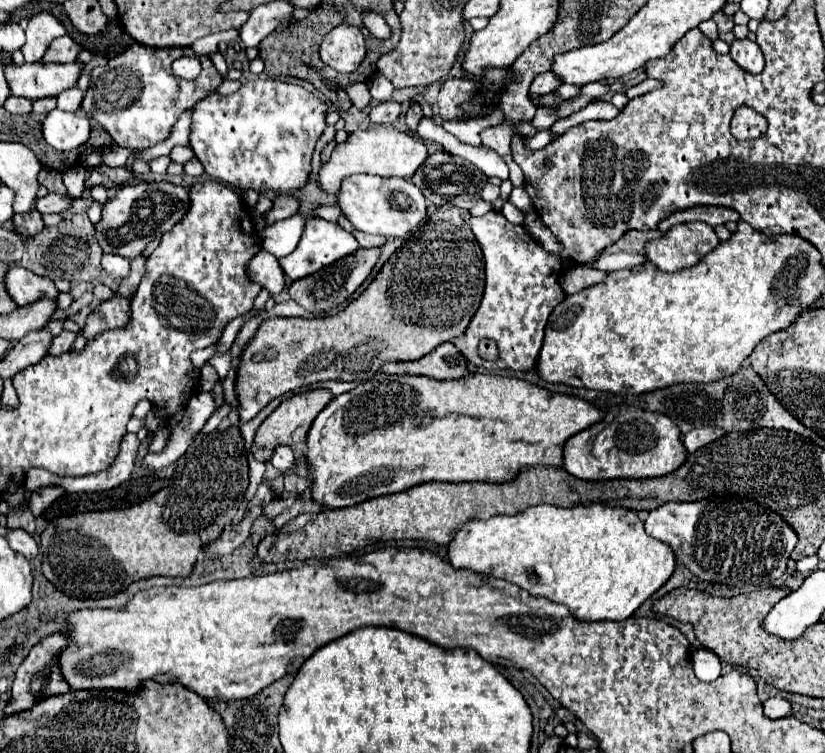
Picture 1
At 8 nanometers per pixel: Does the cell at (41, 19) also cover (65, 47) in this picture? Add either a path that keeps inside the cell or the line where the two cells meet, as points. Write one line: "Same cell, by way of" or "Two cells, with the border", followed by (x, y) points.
Two cells, with the border (40, 62), (40, 59), (44, 56), (44, 53), (48, 50), (50, 43), (52, 43), (54, 39), (67, 35)

